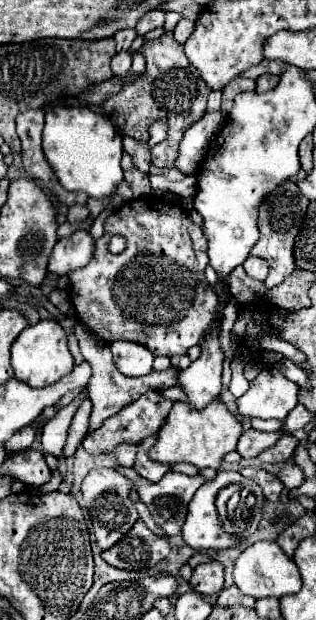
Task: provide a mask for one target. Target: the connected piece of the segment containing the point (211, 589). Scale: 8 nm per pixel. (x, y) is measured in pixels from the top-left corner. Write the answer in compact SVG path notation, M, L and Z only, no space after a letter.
M212 561L212 563L198 565L192 573L190 583L192 583L194 591L204 595L204 597L218 595L224 587L224 567L222 567L222 563Z

